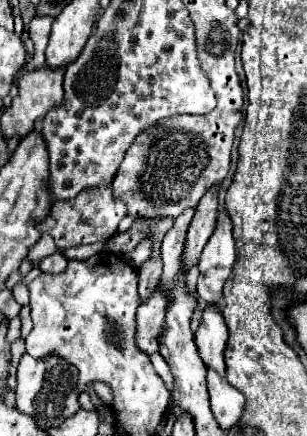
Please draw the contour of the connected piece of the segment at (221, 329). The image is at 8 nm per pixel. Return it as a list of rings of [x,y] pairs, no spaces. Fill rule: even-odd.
[[[204,308],[204,316],[200,322],[200,328],[194,334],[194,340],[204,364],[210,370],[216,370],[218,376],[224,376],[226,374],[224,348],[228,340],[228,328],[220,310]]]

